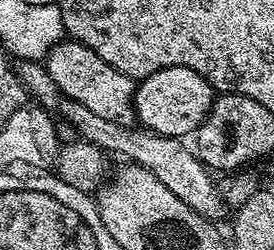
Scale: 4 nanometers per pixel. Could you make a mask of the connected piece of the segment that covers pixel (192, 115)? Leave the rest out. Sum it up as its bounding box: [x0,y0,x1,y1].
[135,68,216,140]

